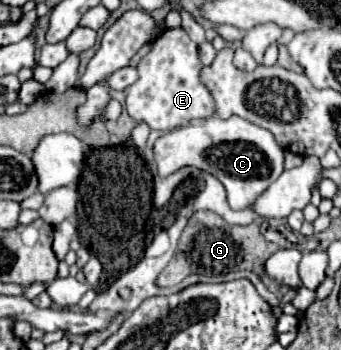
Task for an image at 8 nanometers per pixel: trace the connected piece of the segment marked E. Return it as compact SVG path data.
M182 27L164 29L152 41L152 51L138 63L138 81L126 89L126 109L130 117L148 123L150 129L172 131L186 127L186 123L194 119L210 119L210 115L216 115L214 99L200 79L202 67L198 45L186 31Z

